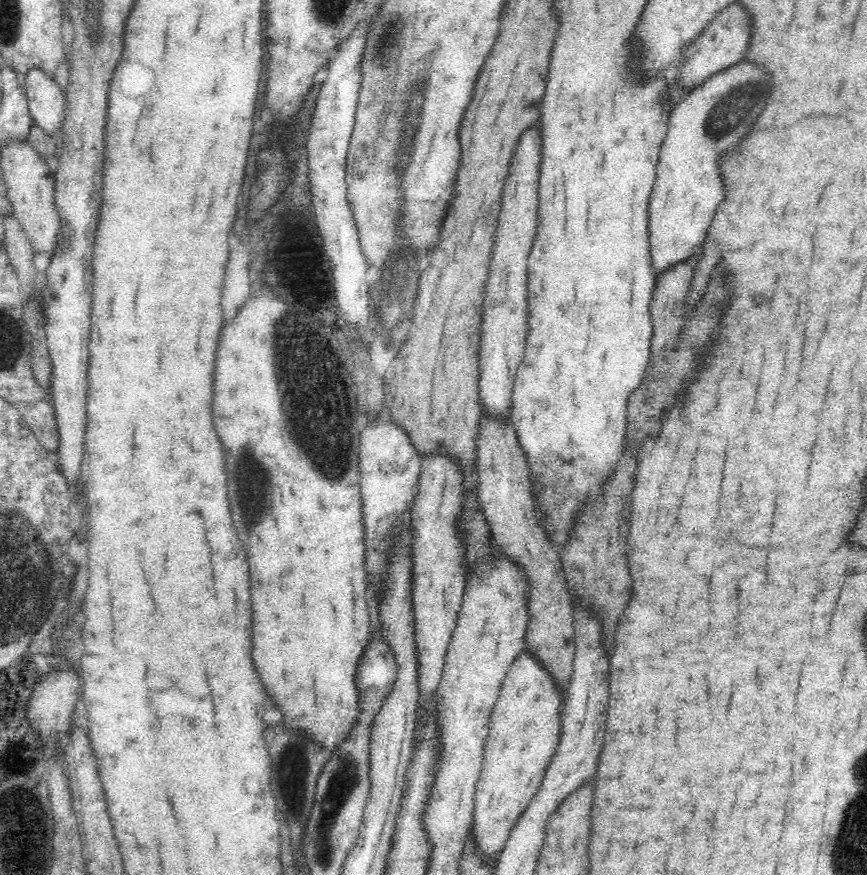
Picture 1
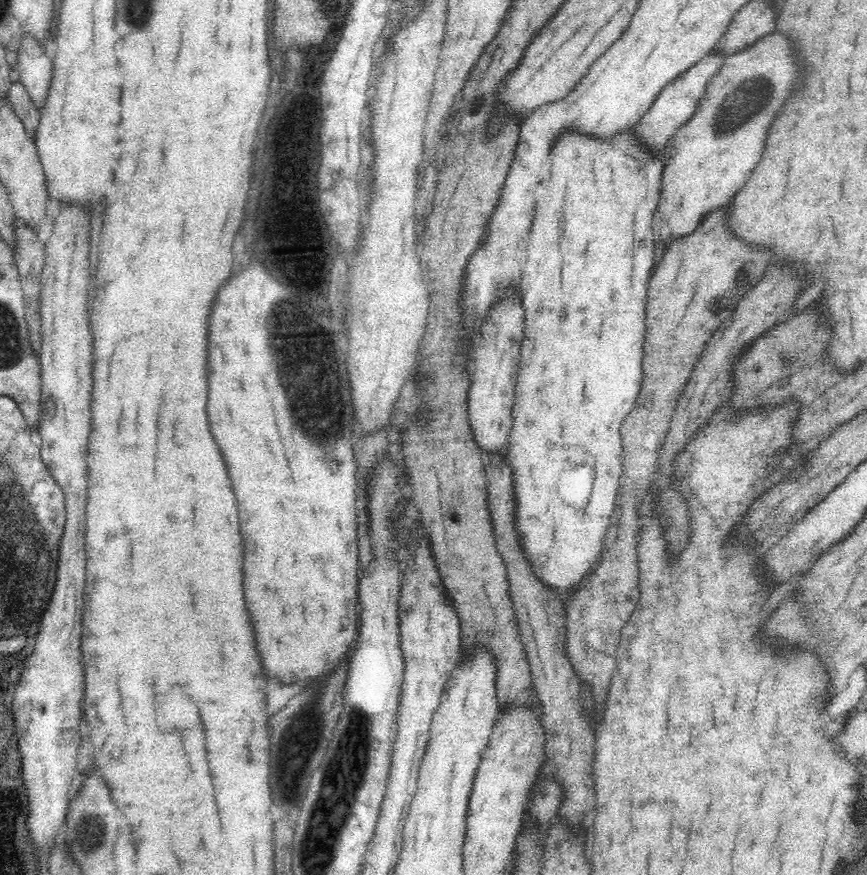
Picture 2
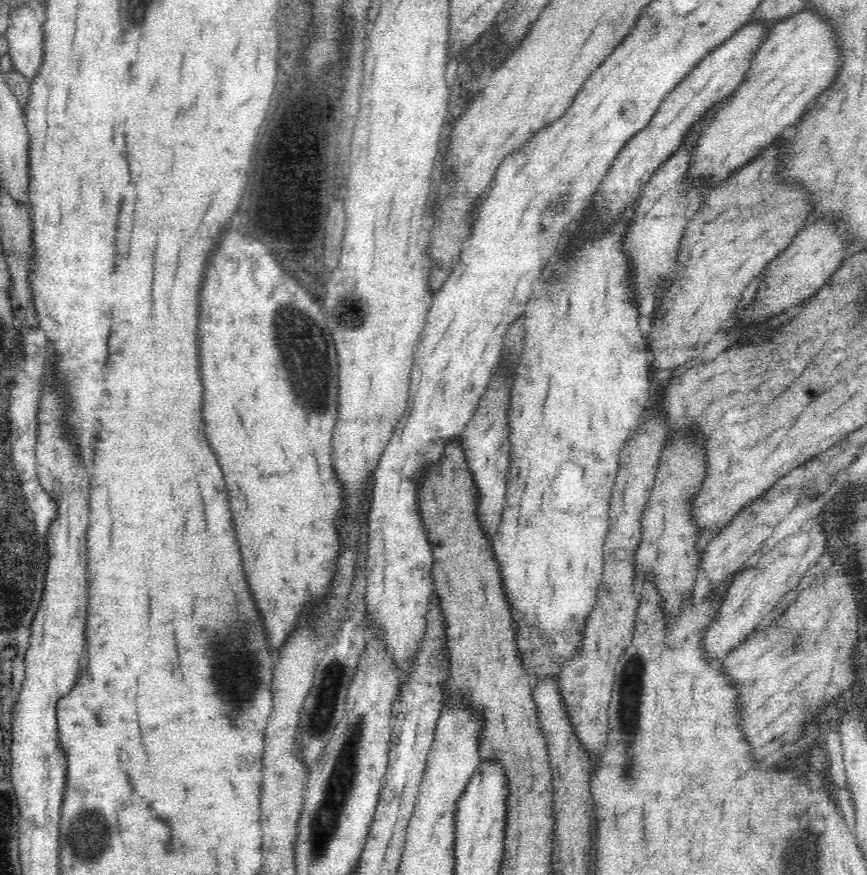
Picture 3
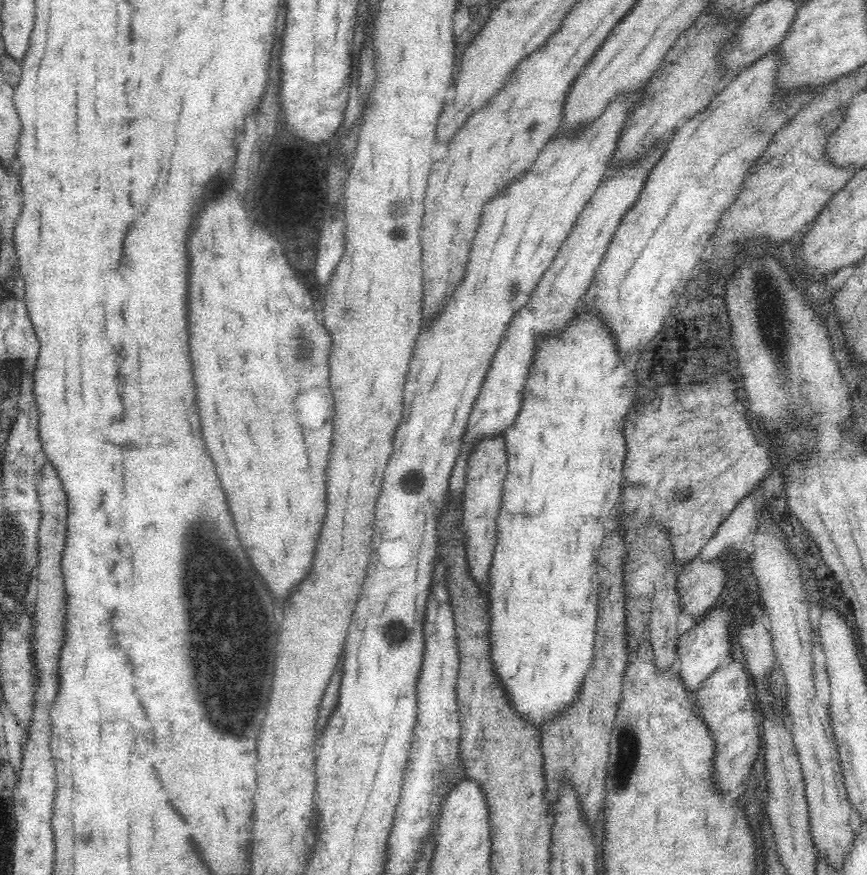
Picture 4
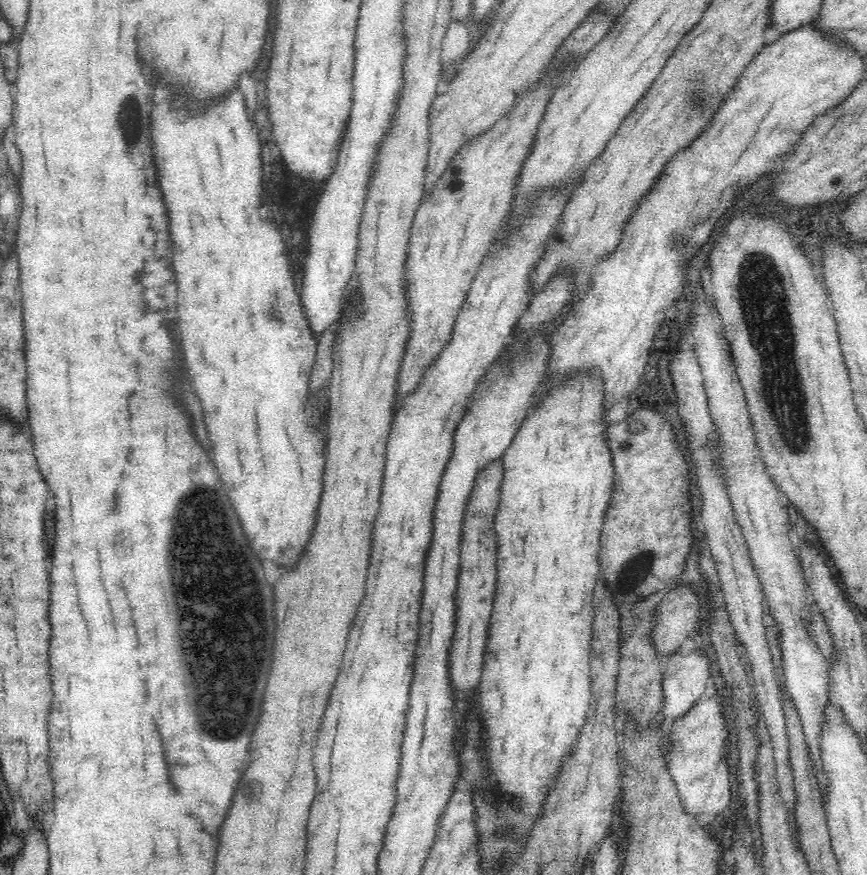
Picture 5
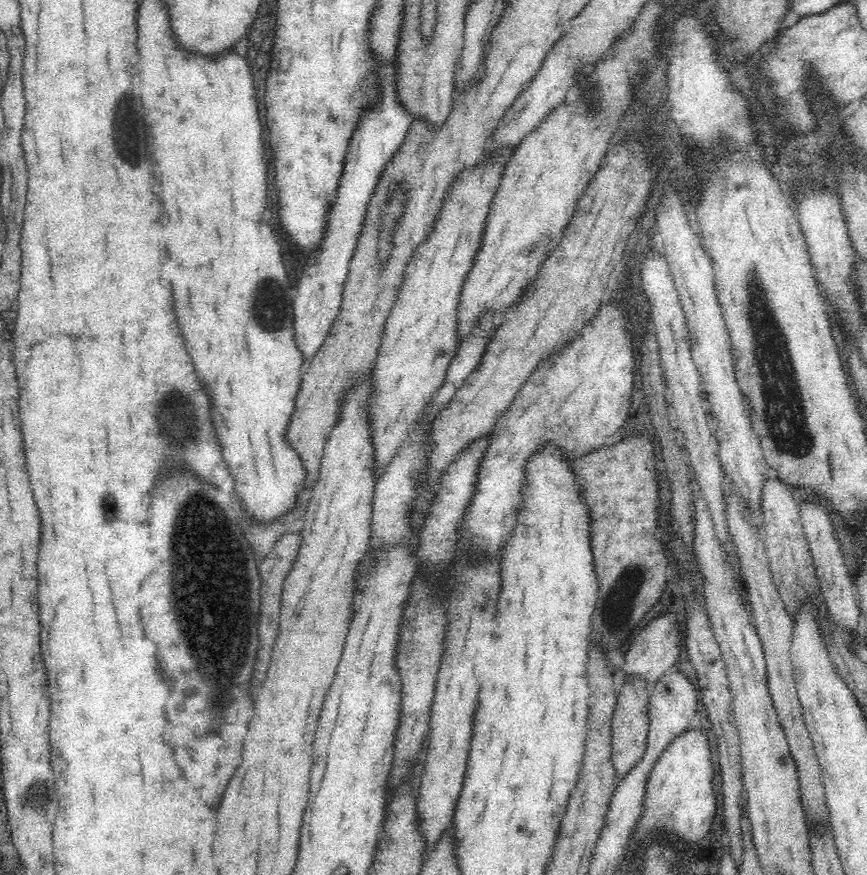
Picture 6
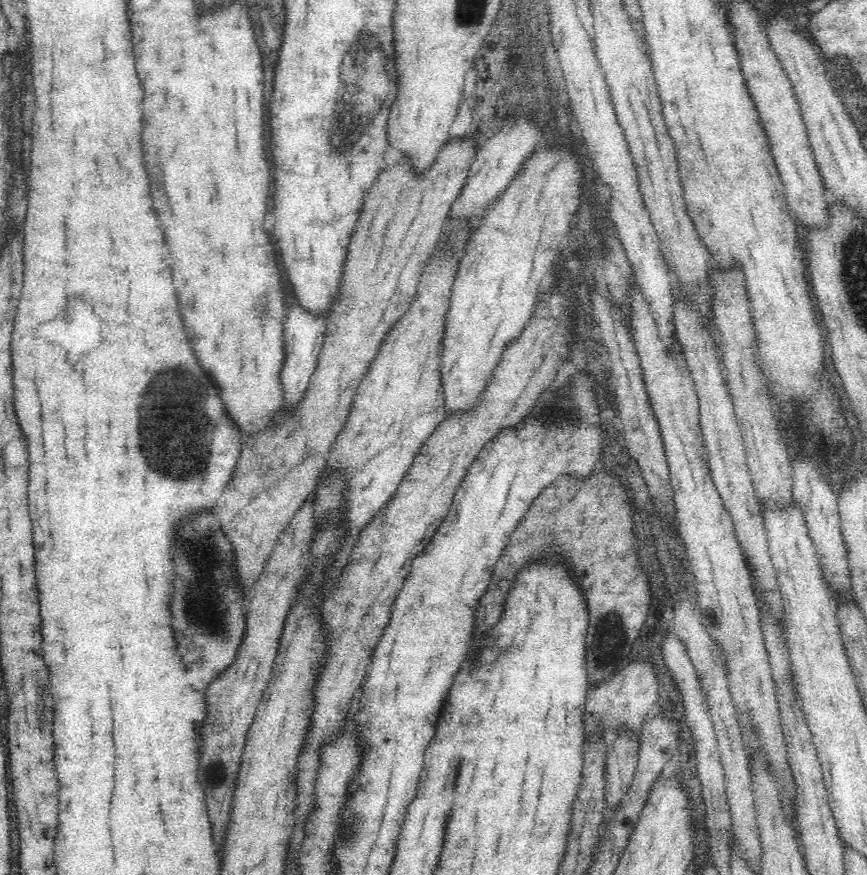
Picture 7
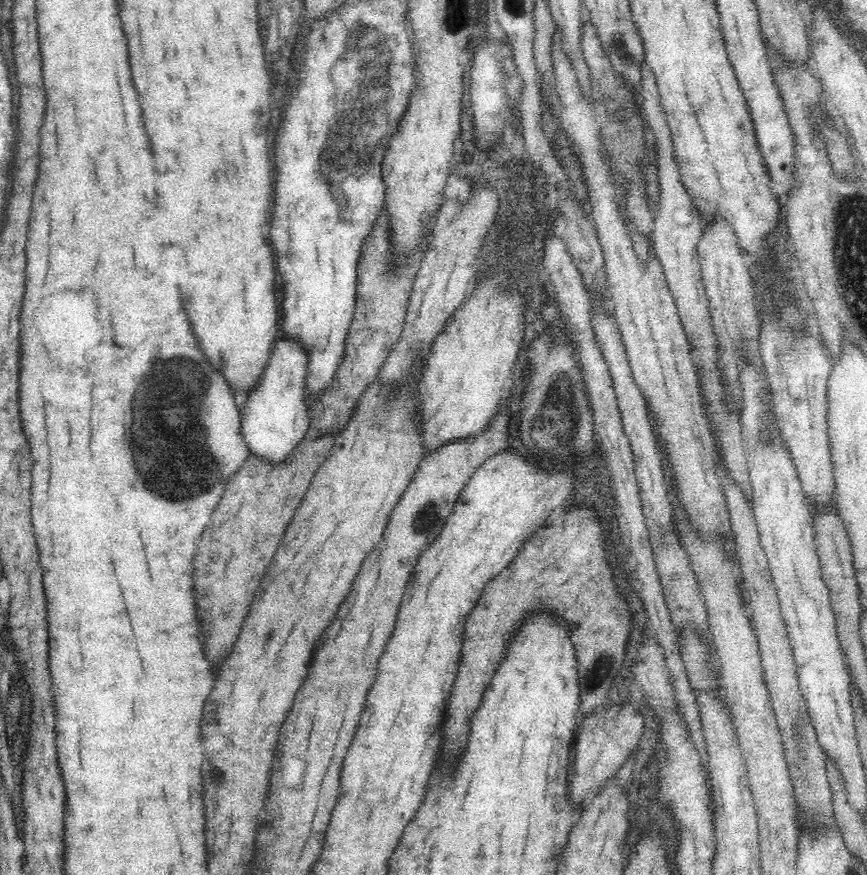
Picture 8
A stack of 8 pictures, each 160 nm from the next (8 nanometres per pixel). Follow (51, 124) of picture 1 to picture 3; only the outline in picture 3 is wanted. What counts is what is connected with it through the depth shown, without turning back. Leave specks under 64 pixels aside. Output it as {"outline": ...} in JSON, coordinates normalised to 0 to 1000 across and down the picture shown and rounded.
{"outline":[[[27,8],[14,14],[5,40],[10,49],[15,79],[37,94],[51,71],[51,35],[37,9]]]}

